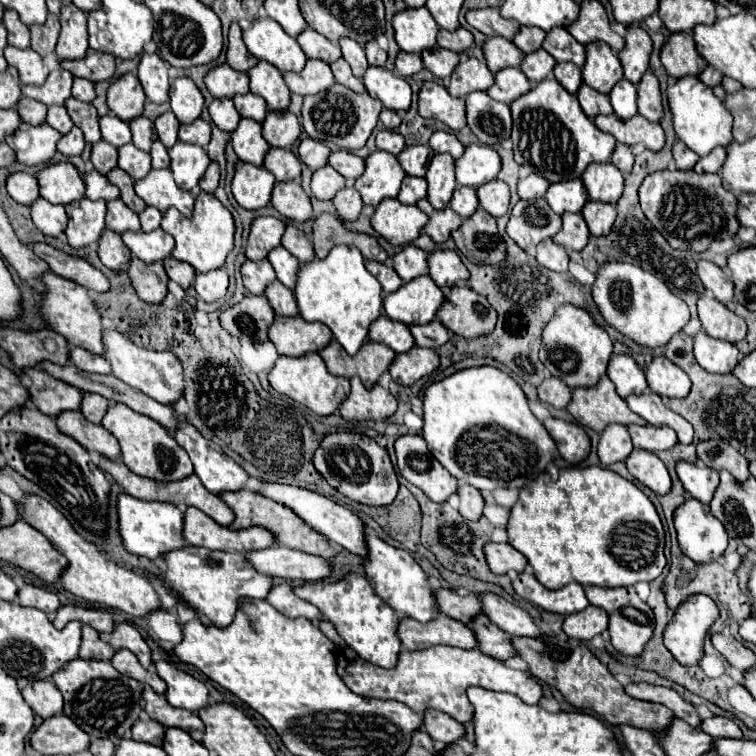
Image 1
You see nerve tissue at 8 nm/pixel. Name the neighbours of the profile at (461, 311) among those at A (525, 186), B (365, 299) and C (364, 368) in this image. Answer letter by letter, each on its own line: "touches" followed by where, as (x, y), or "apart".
A: apart
B: apart
C: apart

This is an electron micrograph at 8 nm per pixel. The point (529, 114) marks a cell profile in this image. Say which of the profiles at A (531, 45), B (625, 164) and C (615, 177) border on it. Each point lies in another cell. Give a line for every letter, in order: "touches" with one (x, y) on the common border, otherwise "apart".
A: apart
B: touches (612, 151)
C: touches (591, 163)

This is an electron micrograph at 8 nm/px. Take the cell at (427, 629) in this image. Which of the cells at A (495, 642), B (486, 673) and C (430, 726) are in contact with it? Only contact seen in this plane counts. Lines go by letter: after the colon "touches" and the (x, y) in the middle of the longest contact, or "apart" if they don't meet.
A: touches (474, 634)
B: touches (440, 644)
C: apart

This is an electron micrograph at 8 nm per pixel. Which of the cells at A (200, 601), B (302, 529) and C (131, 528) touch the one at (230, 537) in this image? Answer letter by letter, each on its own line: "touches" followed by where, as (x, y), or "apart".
A: touches (217, 549)
B: touches (257, 525)
C: touches (183, 528)

